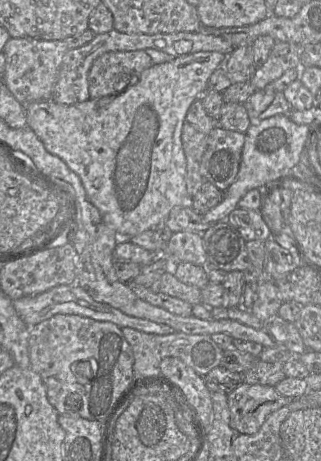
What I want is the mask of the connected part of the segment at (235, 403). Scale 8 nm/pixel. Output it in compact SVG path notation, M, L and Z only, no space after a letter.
M243 382L228 395L231 426L241 434L253 435L269 415L288 402L274 387Z

